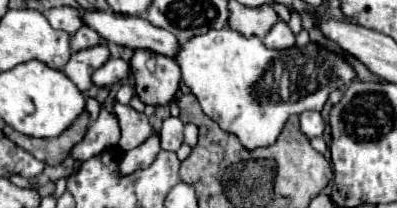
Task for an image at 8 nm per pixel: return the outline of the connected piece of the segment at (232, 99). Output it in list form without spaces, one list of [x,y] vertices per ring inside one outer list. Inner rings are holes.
[[[224,27],[220,31],[208,31],[206,35],[184,41],[176,63],[180,65],[184,83],[198,97],[204,113],[214,119],[224,131],[238,135],[246,149],[274,145],[290,115],[300,115],[304,111],[322,111],[330,93],[334,89],[346,91],[346,87],[356,77],[356,71],[342,55],[328,51],[326,47],[320,47],[312,41],[304,47],[276,51],[268,49],[258,37],[244,37],[230,27]]]

